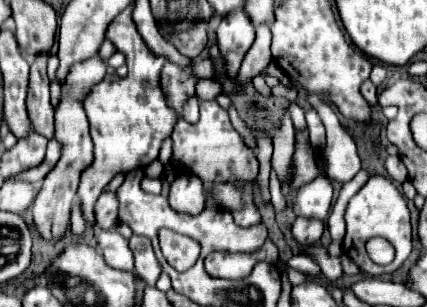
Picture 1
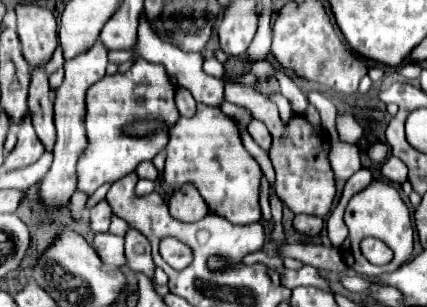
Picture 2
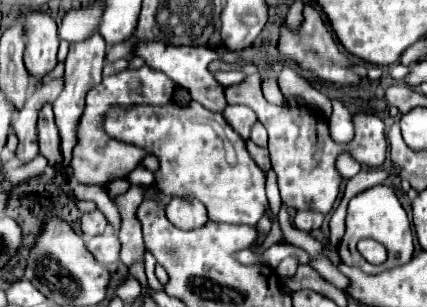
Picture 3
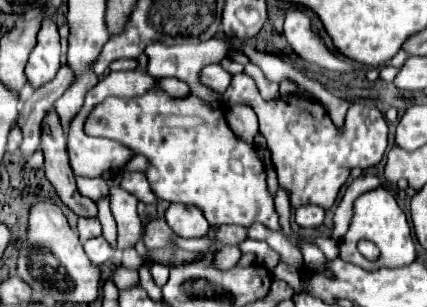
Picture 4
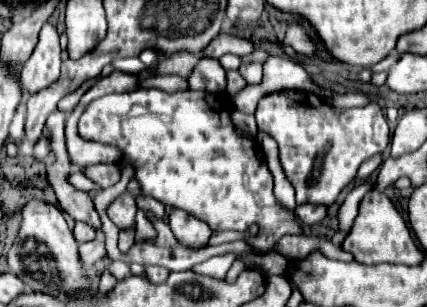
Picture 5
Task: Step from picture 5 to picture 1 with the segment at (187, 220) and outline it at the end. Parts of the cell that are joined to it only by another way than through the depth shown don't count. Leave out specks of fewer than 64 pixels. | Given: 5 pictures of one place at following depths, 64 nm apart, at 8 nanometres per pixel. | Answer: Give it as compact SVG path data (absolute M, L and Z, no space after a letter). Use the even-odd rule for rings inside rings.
M176 176L170 186L170 206L180 214L198 216L206 208L206 196L200 178Z

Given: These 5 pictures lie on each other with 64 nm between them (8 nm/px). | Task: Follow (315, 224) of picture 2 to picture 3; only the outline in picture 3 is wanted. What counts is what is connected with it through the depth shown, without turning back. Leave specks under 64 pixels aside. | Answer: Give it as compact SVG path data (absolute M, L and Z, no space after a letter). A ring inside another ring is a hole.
M298 210L296 216L294 216L294 226L298 230L312 232L312 230L318 230L322 226L322 220L324 220L322 212L316 212L316 210Z

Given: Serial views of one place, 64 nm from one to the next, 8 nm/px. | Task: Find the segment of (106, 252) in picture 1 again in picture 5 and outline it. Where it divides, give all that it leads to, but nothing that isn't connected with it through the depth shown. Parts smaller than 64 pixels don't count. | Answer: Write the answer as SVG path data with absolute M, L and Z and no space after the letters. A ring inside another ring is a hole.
M96 238L92 242L84 242L78 246L78 252L80 252L80 262L82 264L94 264L98 260L102 260L106 256L106 248L104 248L104 240L102 238Z

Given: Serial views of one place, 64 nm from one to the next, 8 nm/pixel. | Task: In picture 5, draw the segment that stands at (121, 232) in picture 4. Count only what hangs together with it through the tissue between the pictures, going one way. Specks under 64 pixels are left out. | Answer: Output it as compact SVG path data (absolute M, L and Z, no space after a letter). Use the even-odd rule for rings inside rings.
M124 192L106 208L106 214L118 228L130 228L134 226L136 210L138 208L136 208L134 196L130 196L130 192Z

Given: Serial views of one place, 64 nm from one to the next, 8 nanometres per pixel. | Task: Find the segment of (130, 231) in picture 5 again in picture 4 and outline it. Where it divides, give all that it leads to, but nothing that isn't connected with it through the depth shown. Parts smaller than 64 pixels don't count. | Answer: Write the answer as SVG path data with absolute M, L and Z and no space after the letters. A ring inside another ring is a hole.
M124 248L124 250L122 250L122 264L124 264L126 268L138 270L138 268L142 266L142 258L138 256L138 252L136 252L134 248Z

